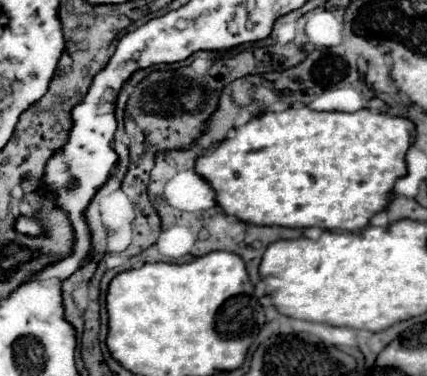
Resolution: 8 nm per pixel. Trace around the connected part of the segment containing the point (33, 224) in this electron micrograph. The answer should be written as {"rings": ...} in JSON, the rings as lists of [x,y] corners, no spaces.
{"rings":[[[32,214],[21,215],[18,218],[18,222],[16,222],[16,230],[24,232],[24,234],[30,234],[30,236],[42,234],[42,226],[40,226],[40,222]]]}

